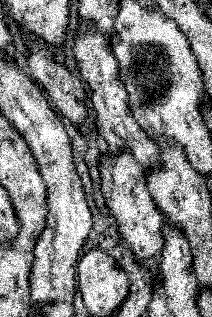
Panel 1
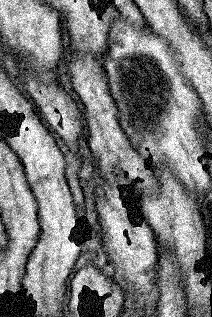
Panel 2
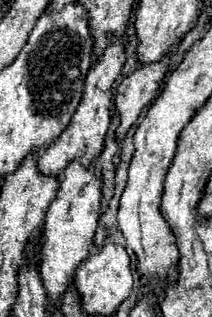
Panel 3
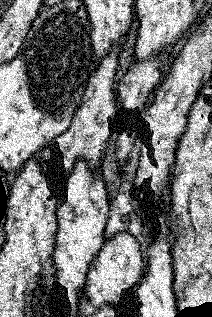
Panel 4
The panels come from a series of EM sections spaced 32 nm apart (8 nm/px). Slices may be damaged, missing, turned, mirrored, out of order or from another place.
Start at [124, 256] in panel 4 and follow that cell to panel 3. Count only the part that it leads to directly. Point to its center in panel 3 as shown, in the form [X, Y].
[104, 280]

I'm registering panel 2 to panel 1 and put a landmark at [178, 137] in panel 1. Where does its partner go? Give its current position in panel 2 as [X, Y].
[170, 152]

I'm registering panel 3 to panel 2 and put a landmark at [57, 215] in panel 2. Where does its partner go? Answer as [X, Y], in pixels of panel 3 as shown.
[142, 190]

